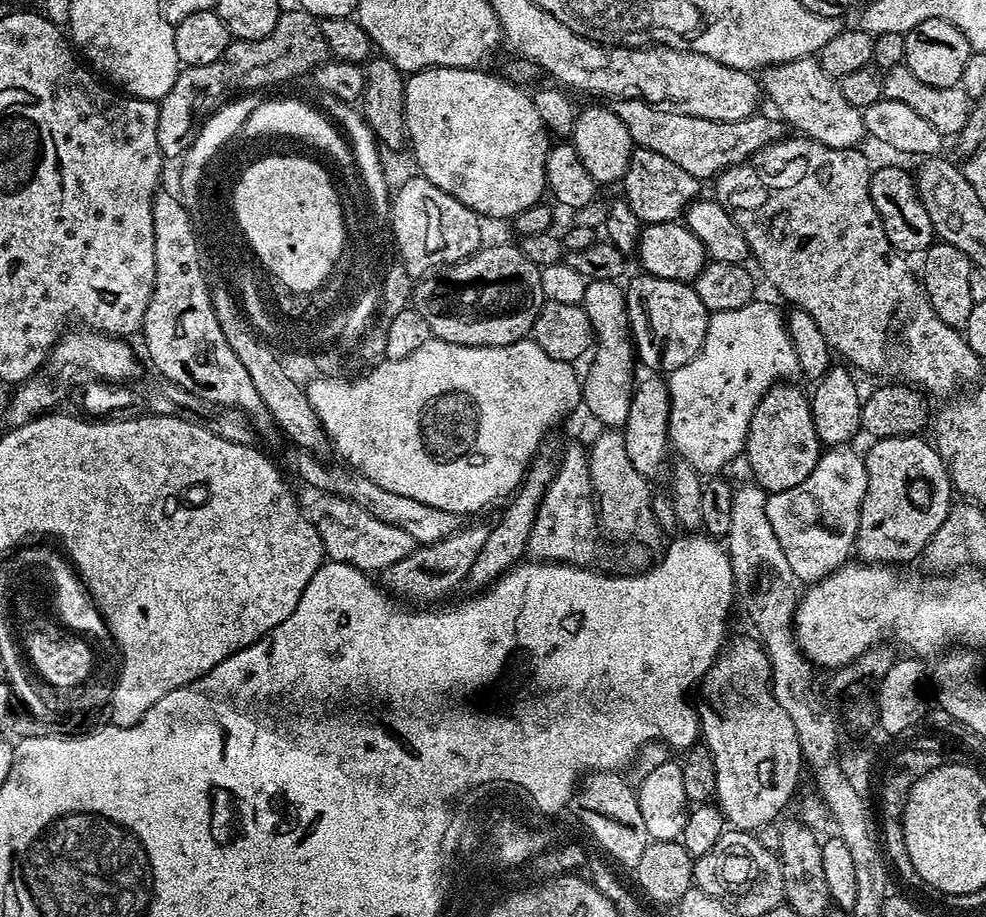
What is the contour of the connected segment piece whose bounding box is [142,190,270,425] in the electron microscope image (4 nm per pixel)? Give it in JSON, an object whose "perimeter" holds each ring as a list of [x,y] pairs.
{"perimeter":[[[163,190],[153,195],[152,209],[156,273],[150,306],[146,306],[144,315],[142,337],[153,366],[164,375],[161,377],[167,383],[182,386],[182,390],[194,394],[205,405],[235,408],[257,425],[267,425],[270,417],[262,398],[258,398],[254,373],[238,360],[219,325],[212,304],[213,289],[208,286],[210,276],[202,263],[202,244],[196,241],[192,216],[179,195],[171,196]]]}

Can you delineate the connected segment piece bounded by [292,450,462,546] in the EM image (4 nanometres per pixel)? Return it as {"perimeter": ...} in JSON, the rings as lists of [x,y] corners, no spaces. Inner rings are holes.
{"perimeter":[[[296,450],[293,453],[292,464],[296,467],[297,474],[310,487],[317,488],[315,490],[317,493],[346,498],[354,506],[366,510],[366,514],[378,518],[378,522],[386,522],[386,526],[398,526],[398,530],[410,534],[410,538],[414,538],[417,546],[438,543],[462,527],[461,517],[455,512],[438,510],[426,506],[424,502],[414,502],[414,498],[402,498],[402,494],[393,494],[383,486],[378,486],[378,482],[370,482],[366,474],[357,472],[355,468],[349,468],[340,462],[336,462],[336,465],[331,468],[326,461],[320,460],[324,458],[319,455],[303,450]]]}

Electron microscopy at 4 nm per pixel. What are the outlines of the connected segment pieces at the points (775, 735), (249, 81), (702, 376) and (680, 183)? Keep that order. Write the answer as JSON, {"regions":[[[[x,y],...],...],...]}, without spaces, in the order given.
{"regions":[[[[759,639],[752,640],[736,640],[727,645],[716,657],[710,666],[710,670],[705,674],[702,681],[704,687],[704,701],[699,701],[698,711],[700,713],[700,730],[702,733],[702,744],[708,748],[713,756],[714,769],[717,775],[717,788],[714,797],[715,803],[724,814],[724,819],[733,829],[743,830],[745,832],[755,833],[756,829],[773,823],[777,819],[776,815],[783,810],[788,804],[788,799],[796,792],[796,783],[800,780],[800,768],[802,769],[802,757],[800,755],[800,747],[798,746],[798,734],[794,732],[794,722],[790,722],[790,718],[786,714],[786,710],[782,710],[782,706],[778,706],[778,702],[774,698],[770,687],[770,669],[768,667],[768,656]]],[[[299,6],[281,11],[278,26],[266,34],[266,38],[257,40],[233,39],[224,52],[224,60],[230,73],[230,80],[240,90],[258,90],[271,84],[284,84],[287,80],[296,80],[315,68],[320,68],[330,60],[328,43],[322,38],[322,26],[317,17],[311,16]]],[[[754,298],[750,303],[738,310],[718,311],[711,313],[708,318],[707,334],[703,339],[703,344],[699,348],[698,354],[685,366],[678,370],[669,373],[667,386],[670,392],[670,414],[669,414],[669,428],[668,439],[673,451],[676,450],[682,454],[681,459],[692,466],[694,466],[697,473],[701,476],[712,476],[722,469],[726,464],[730,463],[738,454],[739,456],[745,451],[747,434],[751,424],[751,418],[756,410],[761,398],[767,394],[771,387],[777,383],[789,381],[794,374],[799,373],[797,366],[797,354],[794,352],[793,343],[790,342],[787,321],[783,313],[772,304],[760,300],[761,298]]],[[[633,147],[622,187],[624,187],[623,199],[628,201],[630,210],[638,214],[641,225],[646,225],[671,224],[679,221],[693,200],[701,195],[702,184],[694,178],[694,174],[686,174],[682,166],[670,162],[670,158],[654,154],[654,150]]]]}

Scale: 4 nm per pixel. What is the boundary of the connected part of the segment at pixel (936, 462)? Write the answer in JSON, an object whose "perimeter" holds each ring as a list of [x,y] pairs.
{"perimeter":[[[920,434],[882,436],[873,439],[868,453],[863,453],[868,481],[865,496],[861,500],[854,552],[865,564],[911,565],[908,563],[923,553],[930,538],[934,538],[938,526],[946,522],[946,514],[954,503],[952,480],[948,477],[948,467],[944,465],[944,459],[936,453],[935,447],[929,441],[927,444],[922,437]]]}

